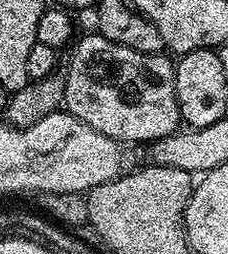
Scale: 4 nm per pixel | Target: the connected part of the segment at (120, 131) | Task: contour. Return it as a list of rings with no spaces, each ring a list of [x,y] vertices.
[[[97,34],[80,40],[73,45],[70,65],[64,69],[65,111],[92,126],[92,130],[100,130],[100,134],[126,146],[142,144],[145,140],[157,142],[179,131],[175,61],[169,55],[144,54]]]

